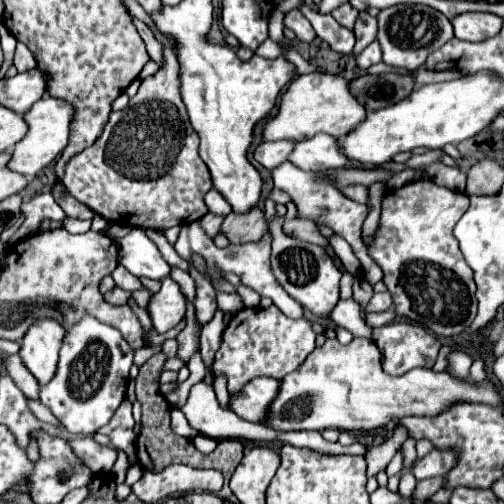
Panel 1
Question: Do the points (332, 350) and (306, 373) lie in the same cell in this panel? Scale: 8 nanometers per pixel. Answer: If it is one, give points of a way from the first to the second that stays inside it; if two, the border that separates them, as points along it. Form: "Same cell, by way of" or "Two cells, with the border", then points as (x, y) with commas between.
Same cell, by way of (315, 379)

